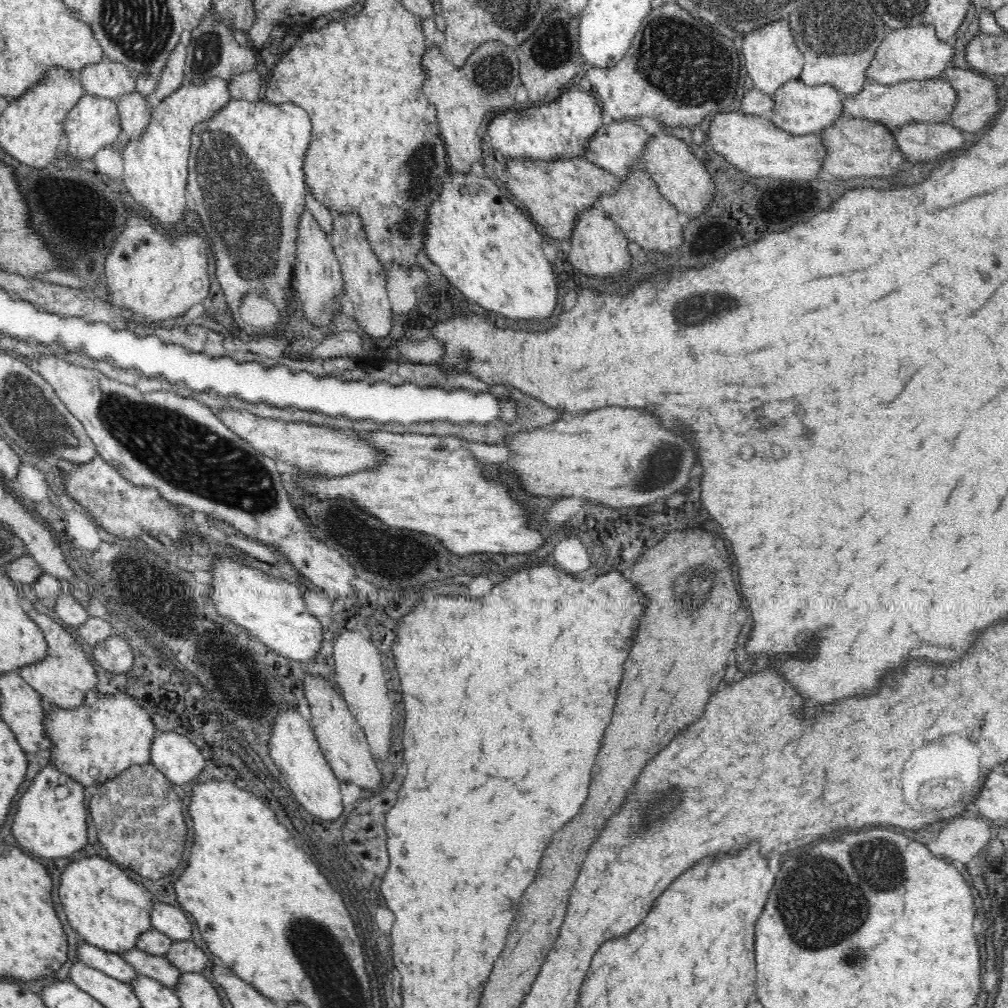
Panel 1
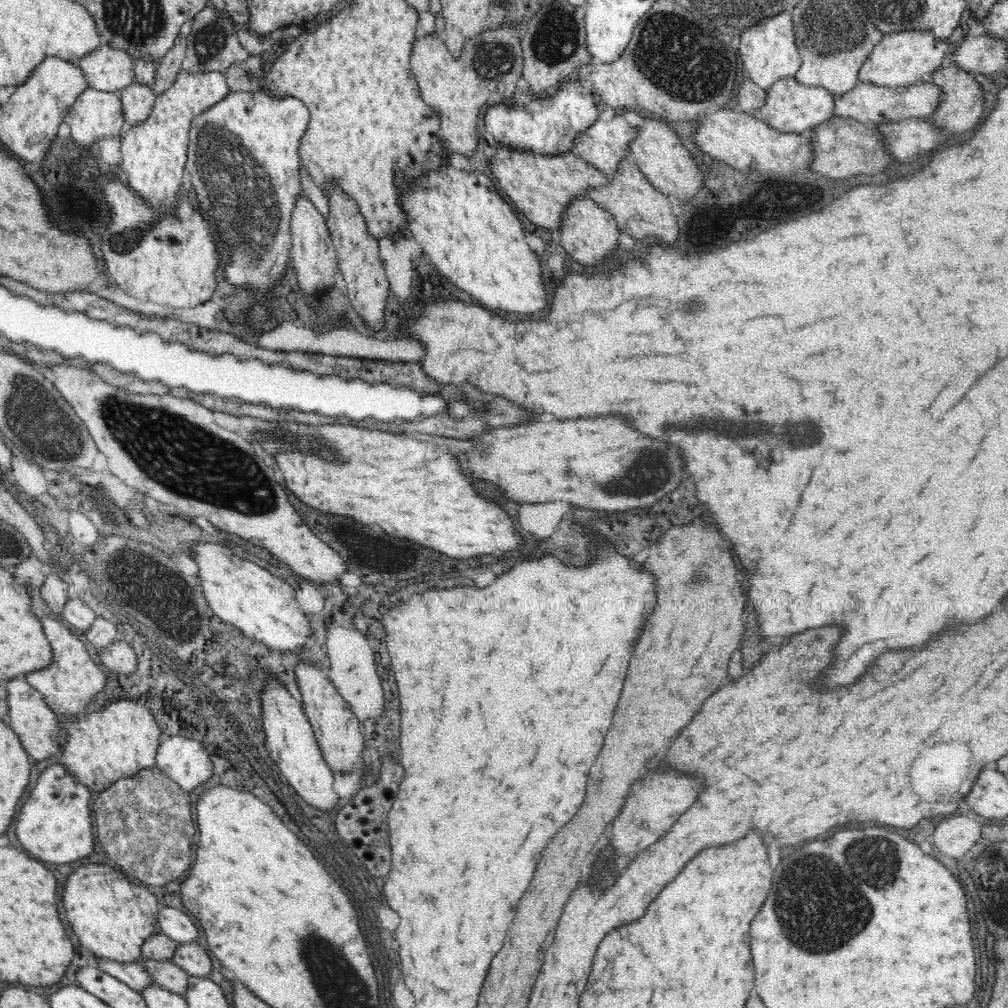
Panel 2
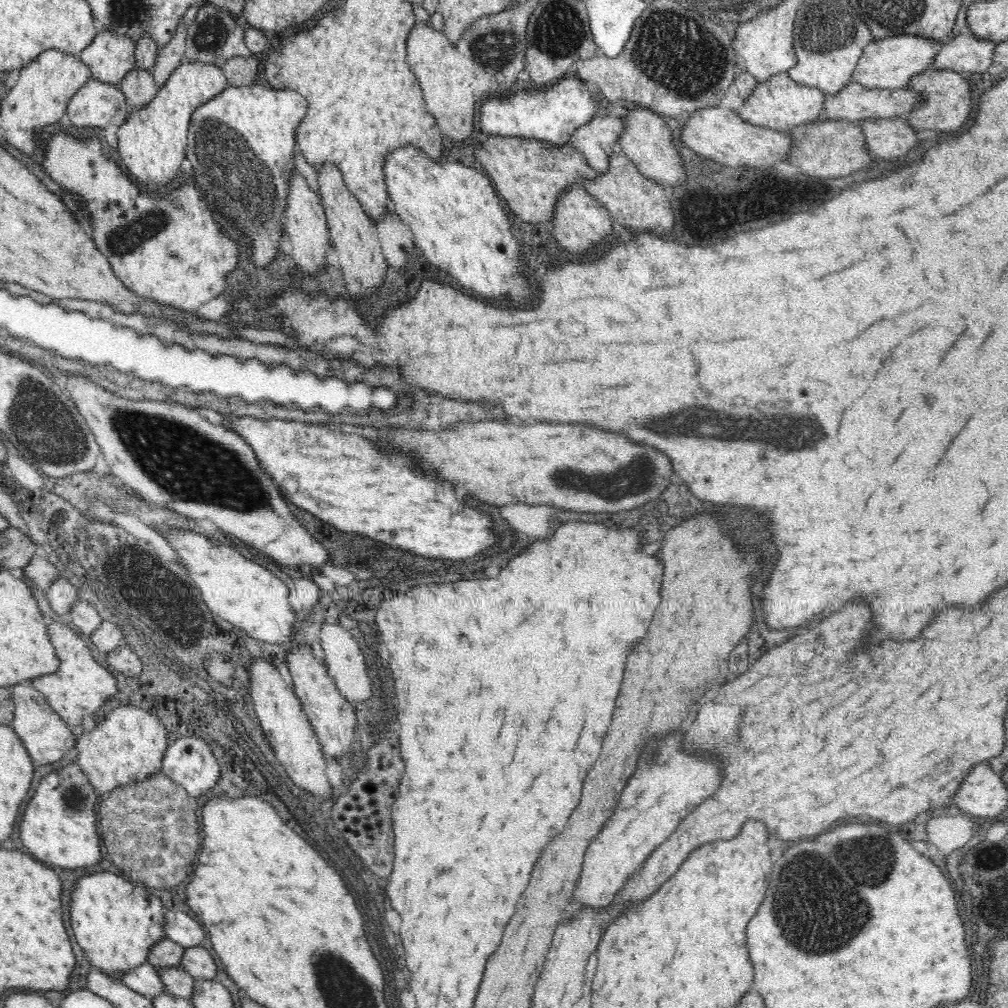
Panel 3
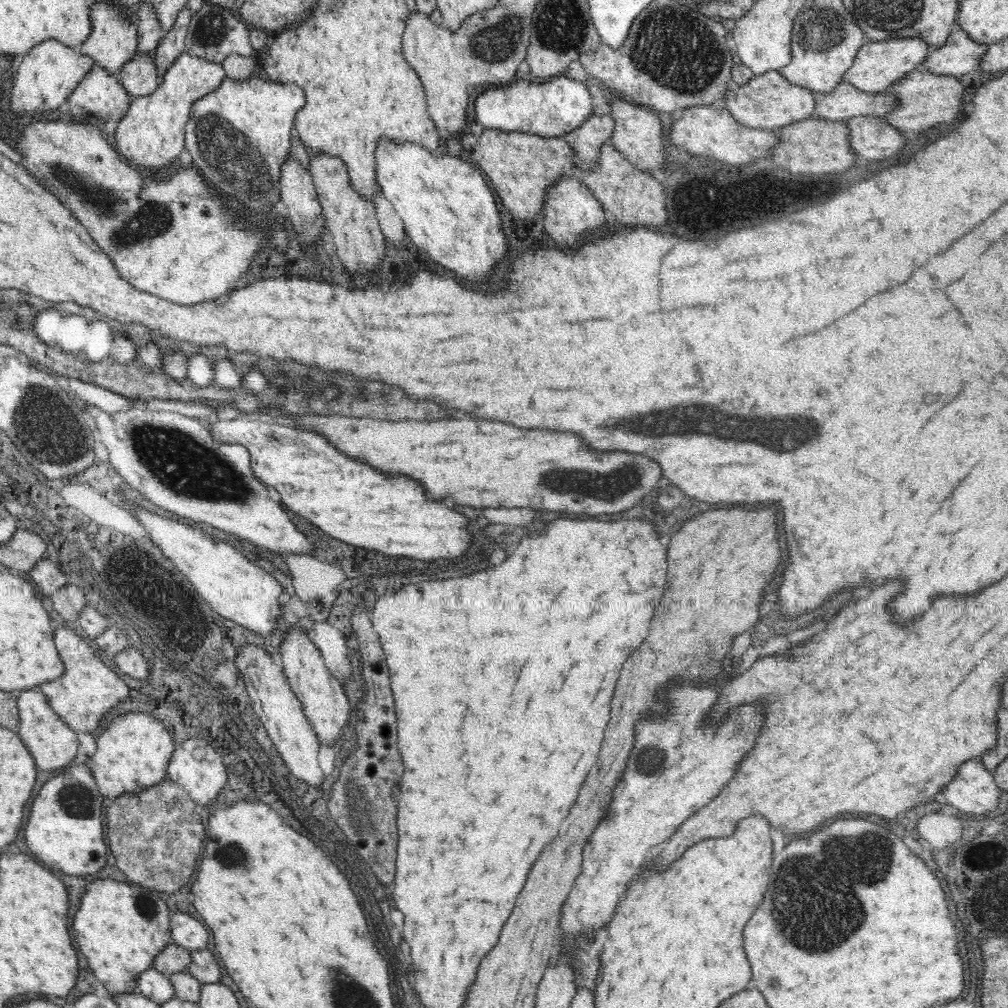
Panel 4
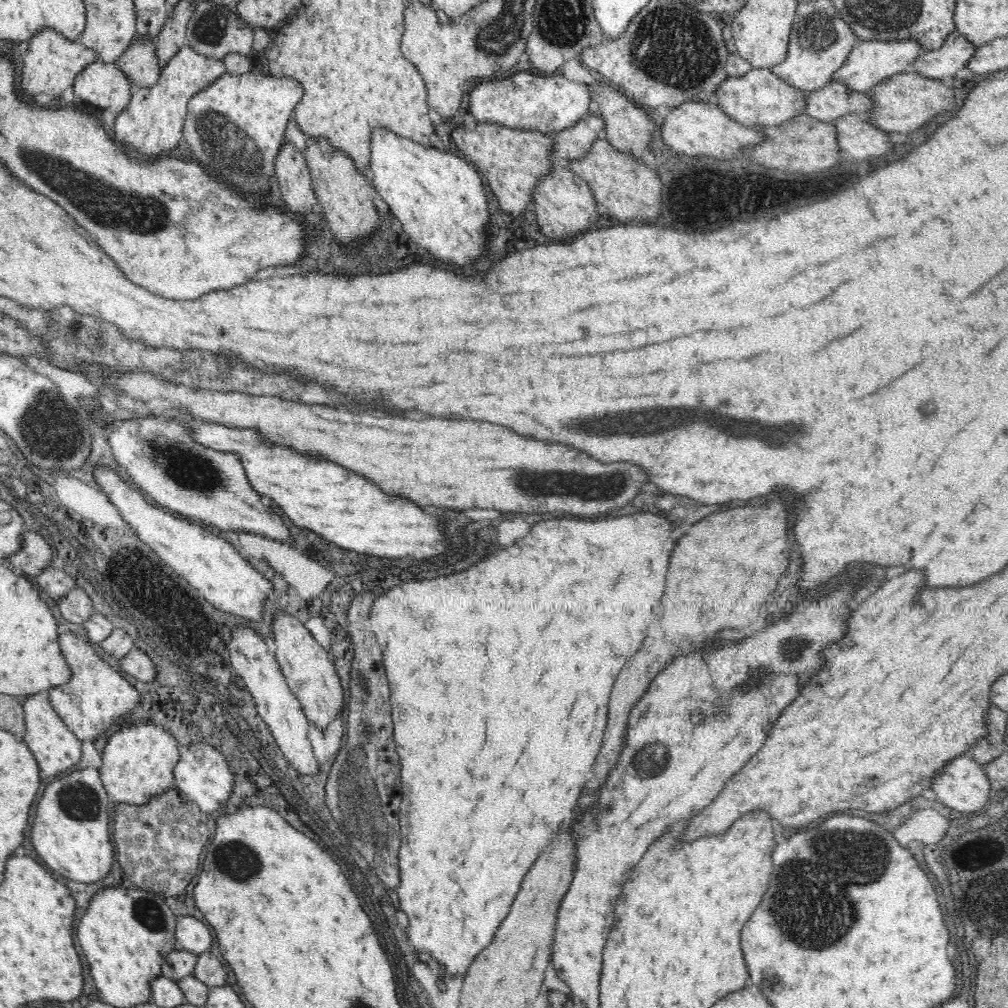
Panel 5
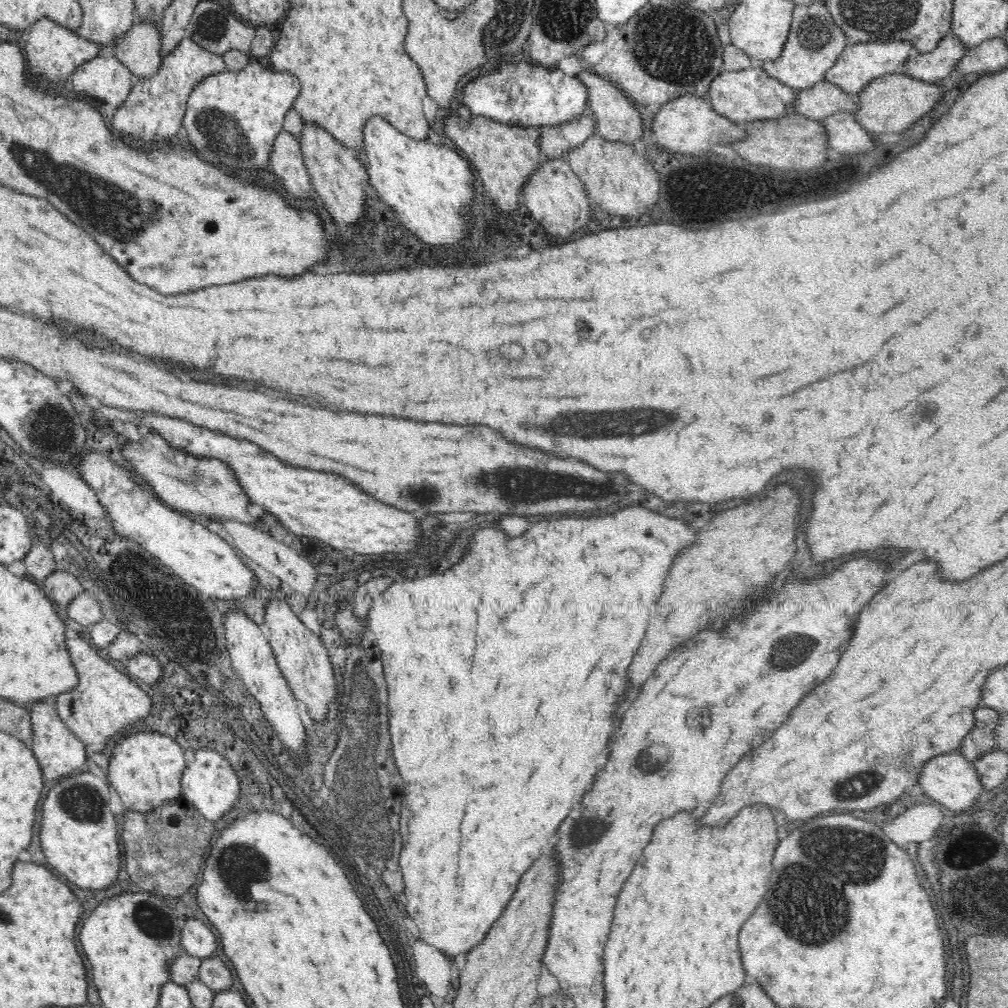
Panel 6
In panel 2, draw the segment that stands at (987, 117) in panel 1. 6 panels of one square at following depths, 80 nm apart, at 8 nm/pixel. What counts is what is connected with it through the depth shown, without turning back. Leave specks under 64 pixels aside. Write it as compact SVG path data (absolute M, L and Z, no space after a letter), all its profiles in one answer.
M947 63L936 71L929 79L936 86L943 88L944 98L940 101L938 110L930 120L937 126L945 128L949 132L966 132L980 124L980 118L986 114L986 101L984 101L983 86L968 73L954 64Z

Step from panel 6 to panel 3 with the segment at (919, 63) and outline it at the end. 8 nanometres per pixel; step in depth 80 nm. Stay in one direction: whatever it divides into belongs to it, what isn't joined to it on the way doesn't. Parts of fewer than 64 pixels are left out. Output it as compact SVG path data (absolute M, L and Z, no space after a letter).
M975 36L954 37L942 44L933 68L949 68L960 74L987 72L993 65L997 43Z

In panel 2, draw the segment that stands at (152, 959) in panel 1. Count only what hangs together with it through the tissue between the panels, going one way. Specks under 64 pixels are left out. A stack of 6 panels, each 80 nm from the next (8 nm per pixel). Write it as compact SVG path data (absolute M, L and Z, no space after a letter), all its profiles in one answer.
M140 956L136 963L144 967L146 974L154 983L163 986L166 990L174 994L182 995L188 988L188 976L182 968L171 961L156 961Z

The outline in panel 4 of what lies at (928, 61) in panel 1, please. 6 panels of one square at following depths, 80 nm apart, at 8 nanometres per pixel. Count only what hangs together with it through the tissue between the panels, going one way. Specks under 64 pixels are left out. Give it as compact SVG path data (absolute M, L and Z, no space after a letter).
M892 38L882 41L867 40L855 56L853 65L844 73L843 80L852 83L864 92L890 91L908 73L922 68L925 60L930 56L932 47L922 39Z

